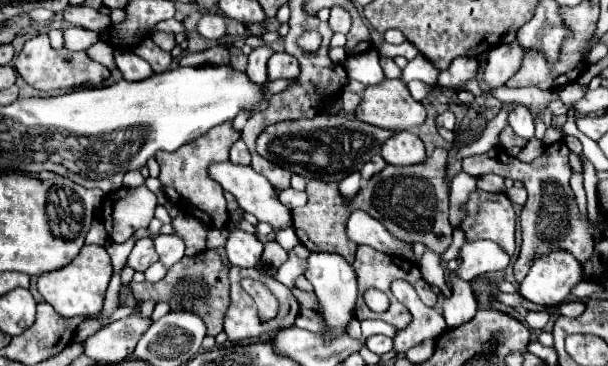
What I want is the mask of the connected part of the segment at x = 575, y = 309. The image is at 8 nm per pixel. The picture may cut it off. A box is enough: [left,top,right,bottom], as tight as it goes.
[553,302,585,318]

